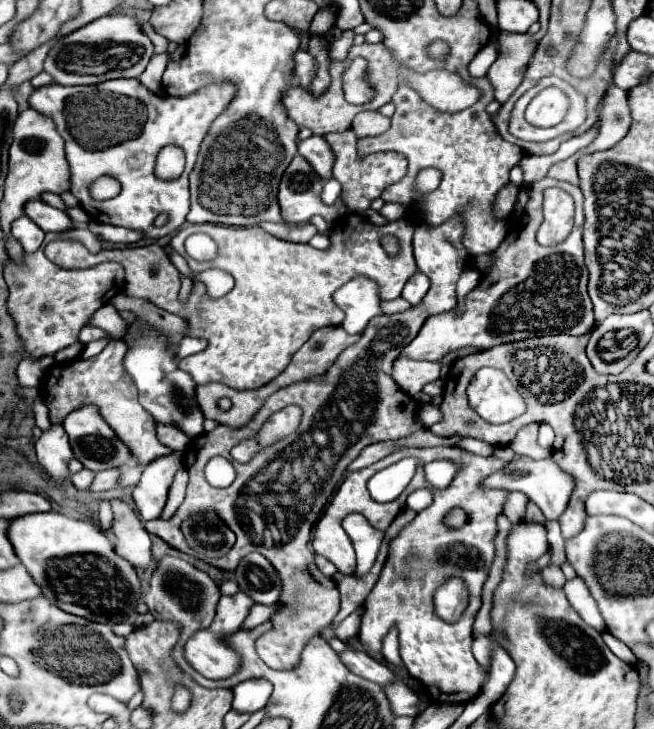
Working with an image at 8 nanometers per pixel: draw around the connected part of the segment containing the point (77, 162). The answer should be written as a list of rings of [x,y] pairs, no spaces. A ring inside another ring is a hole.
[[[112,79],[96,87],[62,87],[48,85],[34,89],[30,107],[54,119],[60,135],[66,141],[66,161],[72,173],[70,191],[80,199],[80,205],[94,221],[120,225],[140,231],[144,237],[158,239],[178,231],[190,211],[188,175],[194,169],[200,145],[212,121],[226,111],[236,97],[236,85],[230,81],[210,83],[186,97],[166,97],[150,93],[138,79]],[[164,145],[178,145],[186,155],[186,169],[176,181],[162,181],[154,175],[156,155]],[[112,175],[122,183],[120,195],[106,201],[96,201],[88,193],[90,181]],[[166,211],[170,221],[164,227],[154,227],[154,219]]]

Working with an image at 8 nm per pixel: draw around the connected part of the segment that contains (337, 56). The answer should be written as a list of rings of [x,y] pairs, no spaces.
[[[346,30],[342,33],[340,39],[337,39],[330,44],[330,57],[335,60],[345,61],[348,56],[348,51],[353,45],[355,33],[352,30]]]

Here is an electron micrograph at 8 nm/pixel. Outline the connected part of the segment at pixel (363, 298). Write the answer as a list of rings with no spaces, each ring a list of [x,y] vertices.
[[[354,277],[334,293],[334,303],[344,305],[344,329],[350,335],[362,333],[372,317],[382,313],[382,299],[378,295],[376,281],[368,277]]]

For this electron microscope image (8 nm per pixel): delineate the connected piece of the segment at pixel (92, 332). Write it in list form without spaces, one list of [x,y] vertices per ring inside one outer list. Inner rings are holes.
[[[84,327],[80,331],[80,343],[86,345],[90,341],[96,341],[96,339],[112,339],[110,333],[106,333],[104,329],[96,329],[96,327]]]

